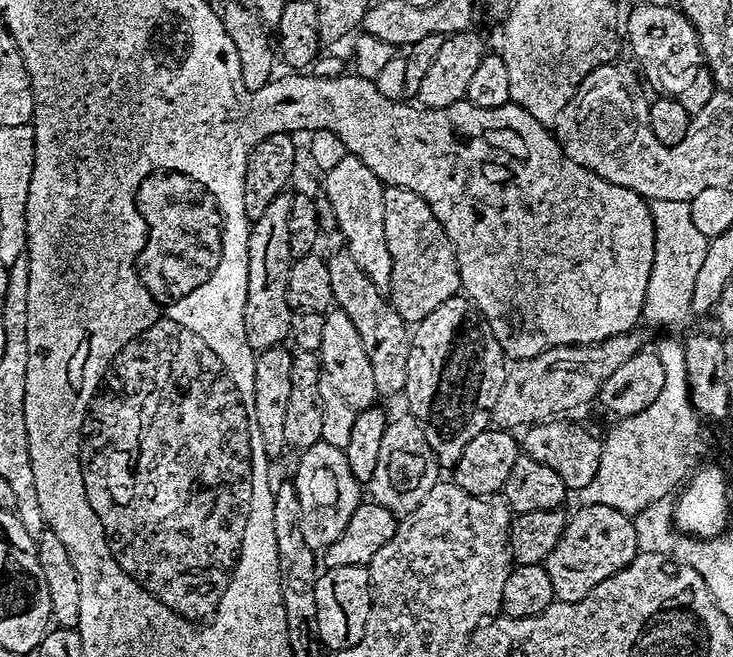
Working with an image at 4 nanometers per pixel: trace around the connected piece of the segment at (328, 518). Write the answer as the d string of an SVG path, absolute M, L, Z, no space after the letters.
M323 442L303 449L299 453L300 461L296 464L294 483L298 490L298 503L302 506L302 535L311 548L323 550L346 530L350 514L362 502L362 485L350 474L350 462L346 462L343 448L330 446Z

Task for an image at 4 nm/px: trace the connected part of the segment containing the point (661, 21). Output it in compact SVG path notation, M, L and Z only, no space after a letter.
M668 4L638 5L628 16L628 44L632 47L633 58L640 63L639 71L642 76L642 71L644 71L643 79L651 91L653 88L661 97L678 102L678 106L682 106L682 110L686 110L690 114L702 110L702 106L706 106L706 102L710 102L714 91L712 75L704 60L694 26L690 26L690 22L679 7L672 5L671 8Z

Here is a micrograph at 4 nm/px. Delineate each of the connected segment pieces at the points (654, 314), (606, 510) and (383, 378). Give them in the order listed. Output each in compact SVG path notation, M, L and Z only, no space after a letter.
M653 200L650 207L654 228L654 260L644 299L643 319L649 320L656 328L668 328L692 312L694 281L702 261L706 259L709 237L704 236L702 230L698 230L698 226L694 226L692 206L689 201Z
M586 504L577 507L577 512L573 516L567 517L562 538L558 538L558 546L550 550L550 554L543 562L546 574L550 574L550 586L552 594L556 600L562 602L578 602L598 586L598 582L606 582L618 570L627 568L638 551L638 538L632 525L633 517L627 516L625 512L614 510L614 506L594 506Z
M346 250L327 253L328 269L330 270L330 290L333 301L343 308L350 322L354 322L362 347L370 357L370 367L374 373L374 383L378 385L381 398L399 397L406 386L406 358L410 358L410 328L396 313L396 309L380 293L380 288L367 275L365 268L358 266L351 254Z

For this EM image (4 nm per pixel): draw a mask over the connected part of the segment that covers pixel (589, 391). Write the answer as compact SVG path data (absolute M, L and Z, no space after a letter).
M633 330L597 344L567 344L534 354L534 358L515 361L508 369L506 382L502 382L498 402L494 402L491 423L501 430L523 430L533 424L545 424L548 420L572 414L568 412L591 400L593 403L599 397L602 382L644 347L643 334L640 330Z

